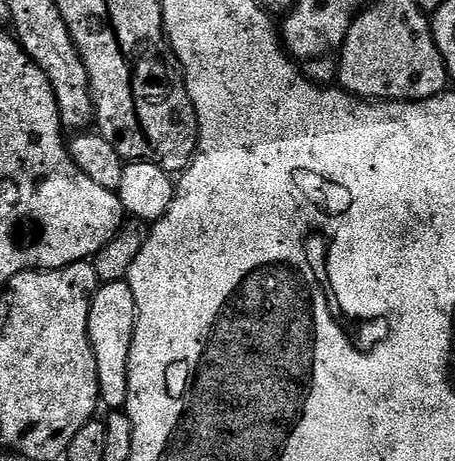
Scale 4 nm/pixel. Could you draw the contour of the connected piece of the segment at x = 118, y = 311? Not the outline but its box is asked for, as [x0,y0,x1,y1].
[88,279,138,411]

